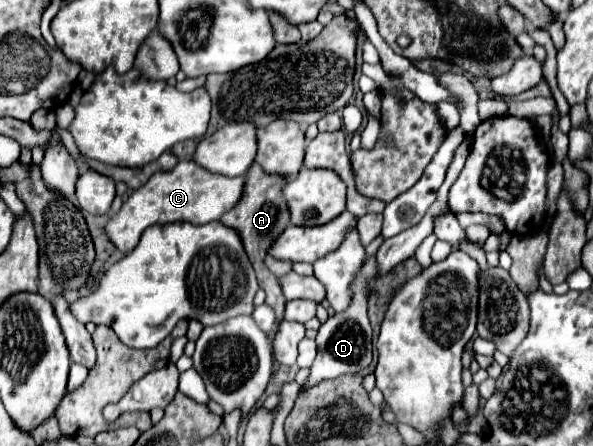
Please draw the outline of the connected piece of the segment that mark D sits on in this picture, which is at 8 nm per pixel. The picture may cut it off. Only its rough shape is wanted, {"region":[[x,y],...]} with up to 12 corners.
{"region":[[367,256],[349,308],[317,332],[317,358],[301,392],[371,364],[367,284],[379,268]]}

